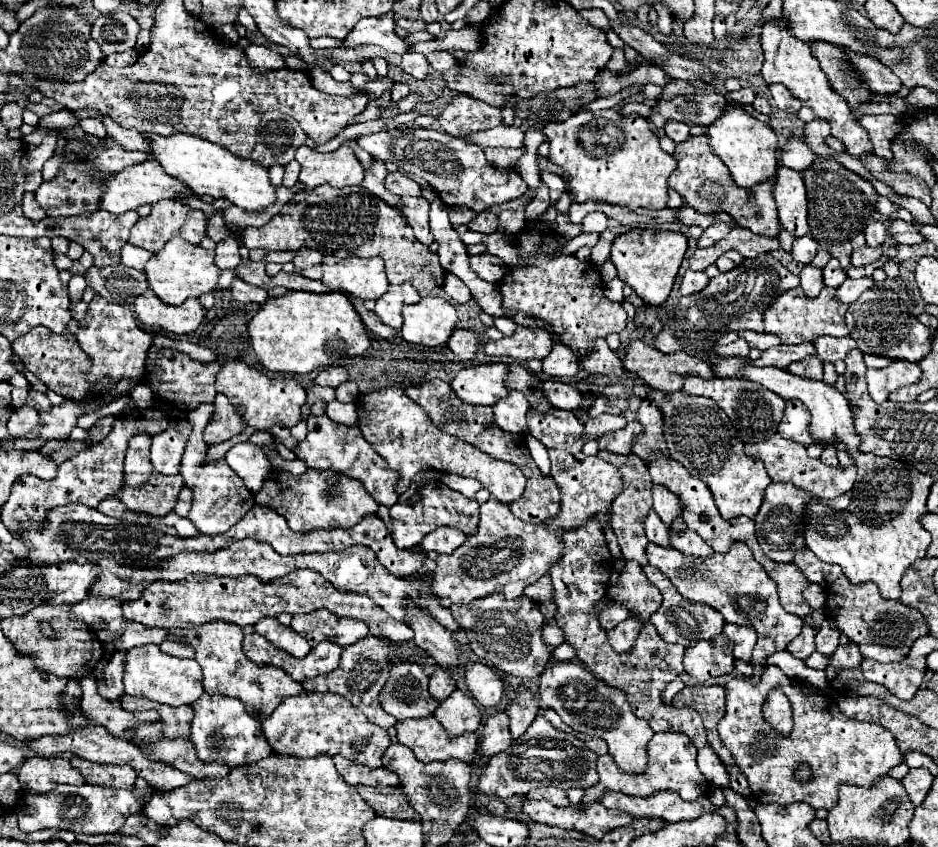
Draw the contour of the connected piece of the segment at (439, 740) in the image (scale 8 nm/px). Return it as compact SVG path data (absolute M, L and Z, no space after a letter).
M434 716L410 721L398 721L398 743L412 749L418 761L446 761L446 759L460 759L470 763L476 757L478 737L476 733L464 733L460 737L450 739L448 733Z

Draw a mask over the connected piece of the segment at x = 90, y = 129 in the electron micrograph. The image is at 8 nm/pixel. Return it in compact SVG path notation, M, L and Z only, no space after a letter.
M80 119L78 125L80 125L88 135L94 135L94 137L98 137L98 139L102 139L102 137L106 135L104 125L102 125L100 119Z

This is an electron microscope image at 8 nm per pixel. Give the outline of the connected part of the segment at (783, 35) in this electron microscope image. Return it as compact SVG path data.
M770 19L764 23L762 49L764 49L762 77L766 79L766 83L782 83L792 93L792 97L800 99L802 103L806 103L814 111L814 119L828 121L832 127L832 135L842 141L842 145L846 147L846 153L850 153L852 157L860 159L864 155L874 153L868 131L856 119L852 119L846 101L842 101L842 97L838 97L838 93L834 93L830 89L826 75L822 73L822 69L818 69L818 61L810 53L808 43L802 43L800 39L796 39L784 27L784 19Z

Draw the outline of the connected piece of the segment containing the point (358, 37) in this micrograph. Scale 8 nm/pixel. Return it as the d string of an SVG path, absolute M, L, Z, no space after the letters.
M388 13L376 18L361 19L354 29L342 41L342 47L355 47L364 44L378 45L386 51L403 55L411 46L394 31L395 13Z

